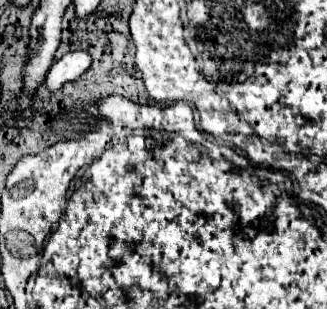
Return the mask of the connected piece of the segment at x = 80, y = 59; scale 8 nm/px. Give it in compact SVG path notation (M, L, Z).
M68 52L64 54L60 60L56 60L50 68L50 72L46 74L46 88L50 92L60 90L66 82L74 82L78 80L88 68L90 68L90 54L88 52Z

